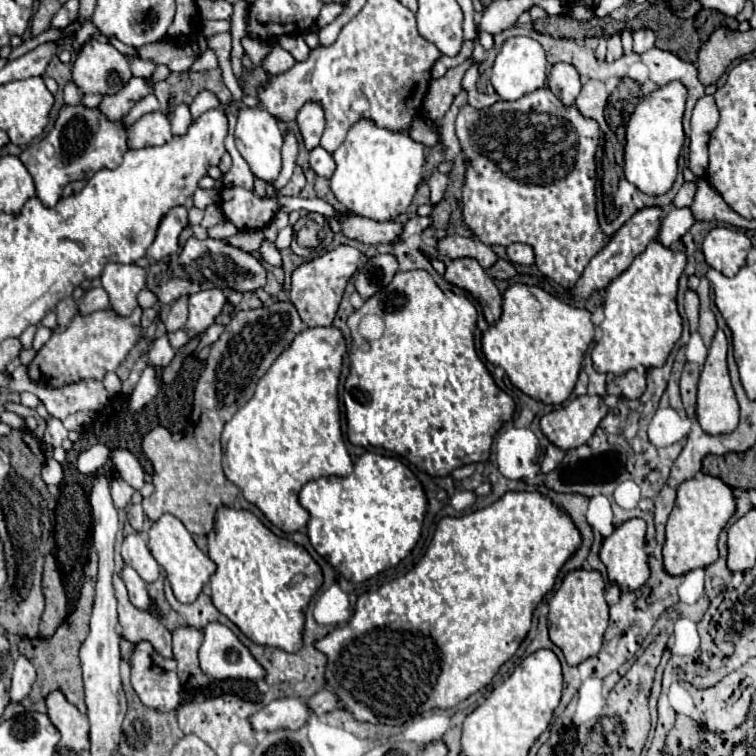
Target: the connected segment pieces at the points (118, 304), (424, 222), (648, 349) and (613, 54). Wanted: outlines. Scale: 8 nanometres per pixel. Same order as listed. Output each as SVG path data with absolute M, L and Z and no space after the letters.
M110 262L100 280L110 296L112 310L118 316L128 316L138 306L136 294L146 286L146 270L138 264Z
M414 216L414 218L410 218L410 220L404 224L404 232L402 232L400 240L406 240L406 238L412 236L412 234L420 234L422 230L426 230L426 228L430 226L430 222L432 222L430 216L426 216L426 218L422 218L422 216Z
M652 240L648 248L634 258L630 268L614 278L606 288L602 338L592 350L592 362L598 372L612 372L622 376L624 372L644 366L664 366L670 350L680 338L682 318L676 310L678 278L686 268L686 254L662 246Z
M612 34L608 38L608 52L606 52L606 60L612 62L612 60L618 60L622 56L622 42L620 42L620 34Z

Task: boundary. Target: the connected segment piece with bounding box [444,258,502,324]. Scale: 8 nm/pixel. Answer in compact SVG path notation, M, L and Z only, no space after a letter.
M474 258L450 260L446 264L444 278L450 284L470 292L480 302L488 324L494 324L500 318L502 296L500 296L498 288L494 286L492 278L482 270L482 266L478 266L478 262L474 262Z

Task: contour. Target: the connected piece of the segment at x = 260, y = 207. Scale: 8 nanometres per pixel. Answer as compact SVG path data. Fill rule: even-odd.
M296 166L292 180L284 188L276 188L274 182L262 182L260 178L254 178L252 190L242 188L242 186L226 186L220 192L220 208L226 216L226 220L232 222L238 230L262 230L274 218L274 214L280 210L278 200L282 196L298 196L300 190L304 188L304 184L306 184L306 178L304 178L302 166ZM268 186L270 186L270 190L268 190Z

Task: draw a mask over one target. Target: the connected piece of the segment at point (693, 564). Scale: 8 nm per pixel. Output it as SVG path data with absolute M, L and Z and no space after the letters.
M698 474L682 486L678 486L678 498L676 506L666 522L666 540L662 546L662 558L664 558L664 570L666 574L680 576L690 572L692 568L704 568L718 560L718 536L730 516L734 514L736 502L732 488L726 486L720 478Z

